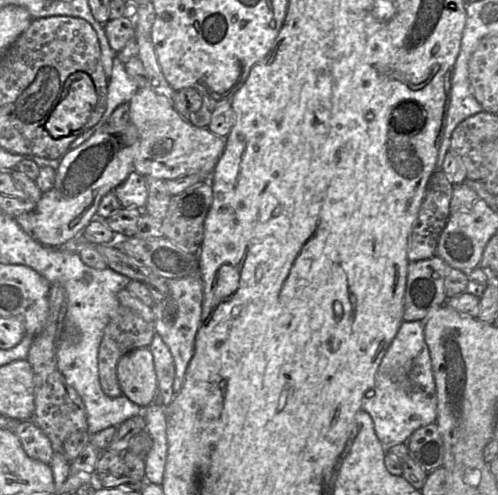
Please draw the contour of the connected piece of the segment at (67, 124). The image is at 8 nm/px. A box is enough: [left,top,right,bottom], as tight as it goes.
[45,71,97,138]

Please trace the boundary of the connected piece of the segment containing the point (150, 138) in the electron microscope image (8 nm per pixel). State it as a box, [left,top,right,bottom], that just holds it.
[129,87,224,181]

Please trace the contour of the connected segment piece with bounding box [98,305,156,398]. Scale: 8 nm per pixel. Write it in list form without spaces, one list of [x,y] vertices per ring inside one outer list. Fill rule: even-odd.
[[[122,305],[118,307],[115,315],[104,329],[104,335],[98,351],[99,381],[102,391],[107,396],[115,398],[122,395],[116,373],[119,360],[135,349],[149,347],[155,334],[155,324],[153,322],[145,321],[127,307]]]

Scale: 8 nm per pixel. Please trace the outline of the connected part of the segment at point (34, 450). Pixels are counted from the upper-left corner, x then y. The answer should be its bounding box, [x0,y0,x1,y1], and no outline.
[14,420,53,464]

